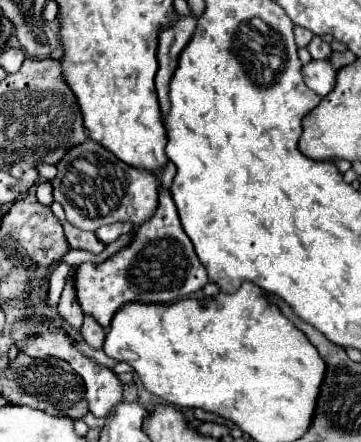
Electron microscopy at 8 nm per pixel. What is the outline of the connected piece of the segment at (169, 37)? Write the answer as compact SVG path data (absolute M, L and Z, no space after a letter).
M179 17L169 29L159 31L159 51L157 51L157 61L159 61L159 71L155 75L155 87L157 87L157 99L161 107L161 117L165 121L169 113L169 101L167 101L167 89L169 81L177 69L177 61L185 45L195 33L195 23L197 17Z

